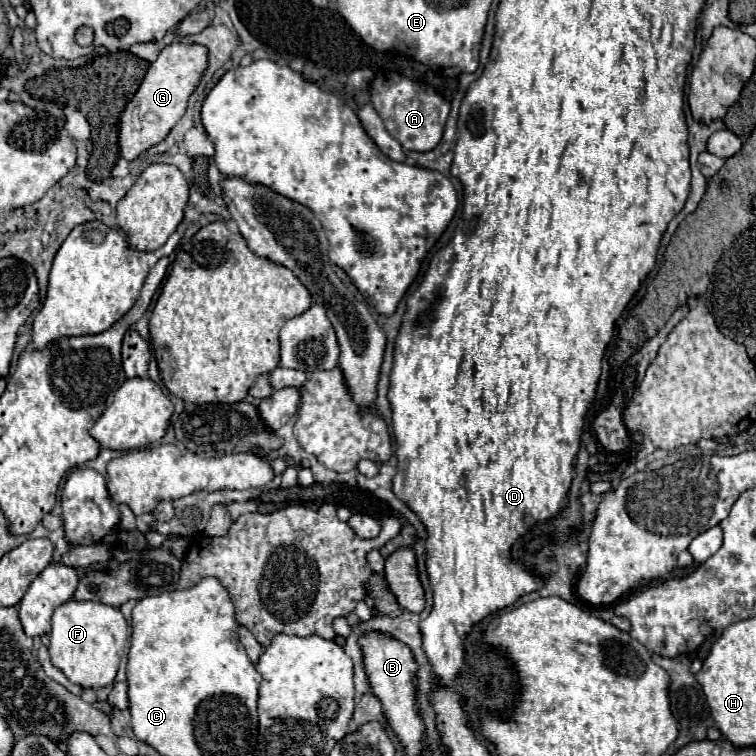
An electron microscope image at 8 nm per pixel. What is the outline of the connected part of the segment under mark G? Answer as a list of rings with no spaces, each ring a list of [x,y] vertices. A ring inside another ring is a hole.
[[[172,43],[160,51],[158,59],[148,67],[138,91],[122,111],[120,135],[118,135],[120,157],[124,157],[126,161],[134,161],[144,151],[158,145],[170,133],[170,129],[182,119],[188,99],[196,89],[200,75],[206,69],[208,61],[206,53],[208,51],[202,45],[184,45],[184,43]]]

